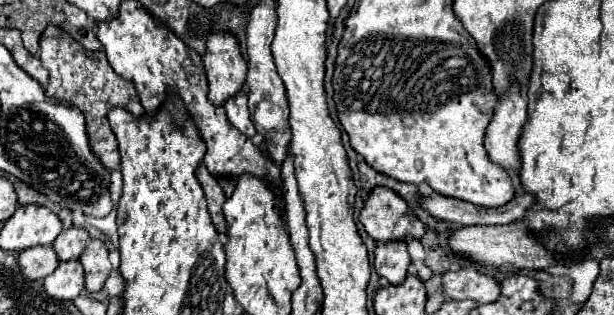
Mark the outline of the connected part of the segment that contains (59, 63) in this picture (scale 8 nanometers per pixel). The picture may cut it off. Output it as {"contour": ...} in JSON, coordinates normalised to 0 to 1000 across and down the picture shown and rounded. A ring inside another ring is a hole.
{"contour":[[[78,86],[72,98],[72,111],[65,124],[62,187],[65,187],[68,213],[75,213],[81,232],[81,263],[75,276],[75,302],[127,340],[140,371],[140,422],[143,422],[143,454],[147,454],[150,486],[163,505],[163,517],[176,543],[195,537],[192,454],[176,397],[176,352],[182,340],[202,340],[215,365],[235,359],[215,263],[195,251],[195,238],[189,238],[182,225],[169,162],[137,162],[137,149],[130,149],[130,137],[117,130],[117,117],[111,105],[94,98],[94,86]]]}

